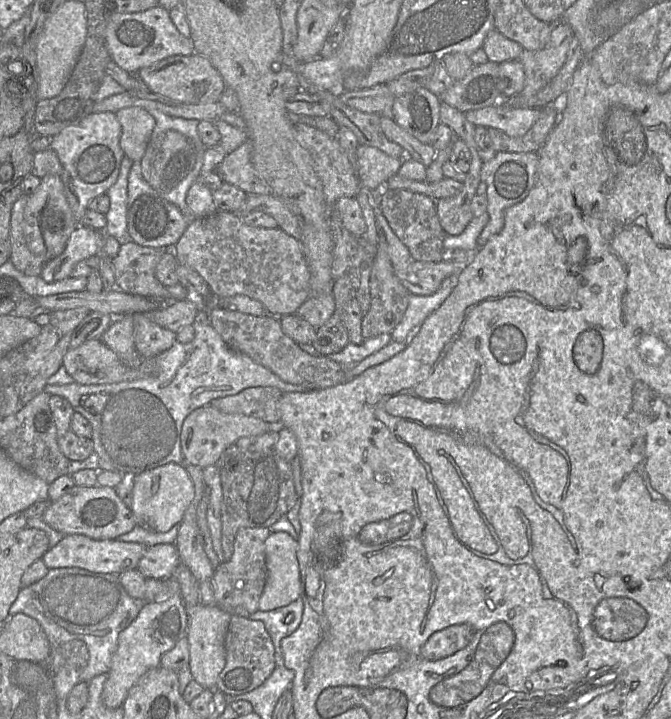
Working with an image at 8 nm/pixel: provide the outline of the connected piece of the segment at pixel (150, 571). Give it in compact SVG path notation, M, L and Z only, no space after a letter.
M158 544L146 548L136 570L146 579L167 580L173 577L179 563L175 544Z

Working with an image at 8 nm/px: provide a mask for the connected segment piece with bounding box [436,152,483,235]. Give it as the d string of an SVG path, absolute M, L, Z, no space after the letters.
M478 152L471 153L470 168L460 192L455 196L436 200L439 221L446 234L461 234L474 217L471 211L471 201L481 182L482 165L483 162Z

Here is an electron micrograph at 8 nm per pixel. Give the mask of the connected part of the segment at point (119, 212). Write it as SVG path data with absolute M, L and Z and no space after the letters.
M124 156L116 182L107 190L109 210L104 214L106 225L102 234L114 237L120 244L131 241L127 230L127 187L128 175L133 161Z

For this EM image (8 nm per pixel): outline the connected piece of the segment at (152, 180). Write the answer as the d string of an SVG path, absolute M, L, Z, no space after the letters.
M168 130L149 140L139 160L142 176L158 193L168 192L191 171L196 154L190 139Z

